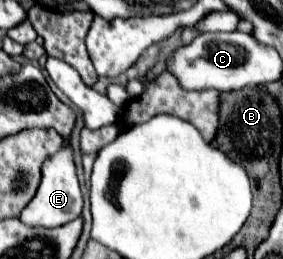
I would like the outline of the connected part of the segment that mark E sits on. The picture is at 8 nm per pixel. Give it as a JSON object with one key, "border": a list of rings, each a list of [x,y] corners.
{"border":[[[64,147],[62,151],[58,151],[56,155],[52,155],[44,161],[40,187],[38,187],[34,199],[22,209],[20,221],[24,221],[24,225],[32,225],[32,227],[54,229],[54,227],[66,225],[68,221],[80,217],[80,211],[82,211],[82,193],[80,193],[76,169],[74,169],[72,149]]]}

